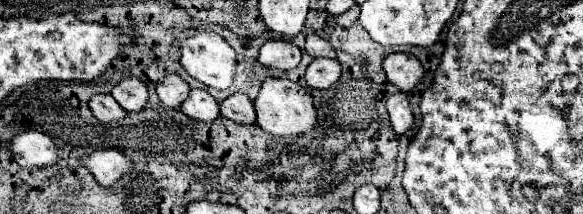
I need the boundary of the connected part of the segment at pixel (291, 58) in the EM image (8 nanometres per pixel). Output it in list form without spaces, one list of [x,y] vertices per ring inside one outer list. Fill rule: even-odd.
[[[267,40],[261,46],[259,62],[273,68],[295,68],[301,62],[301,48],[295,46],[291,40]]]

